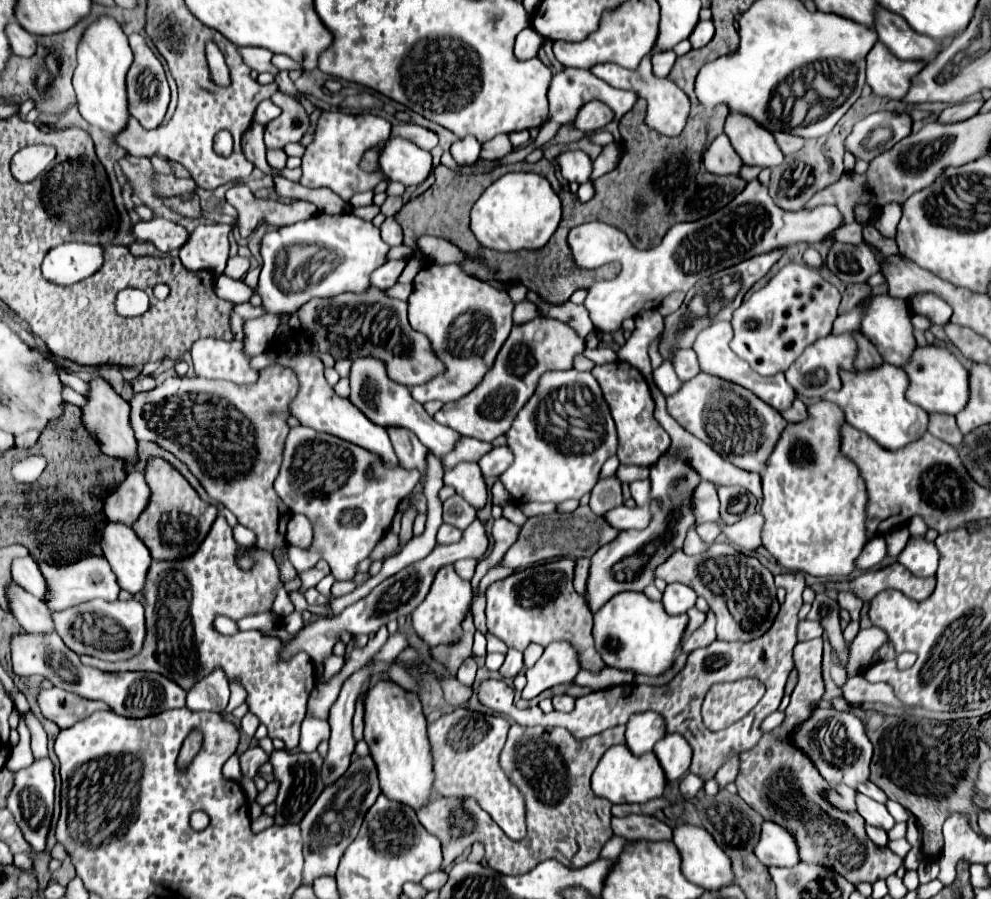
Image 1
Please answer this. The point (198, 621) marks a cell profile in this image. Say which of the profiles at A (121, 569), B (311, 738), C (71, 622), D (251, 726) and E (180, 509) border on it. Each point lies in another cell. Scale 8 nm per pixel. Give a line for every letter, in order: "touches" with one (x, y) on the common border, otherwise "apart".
A: touches (147, 578)
B: touches (299, 730)
C: touches (143, 643)
D: touches (255, 715)
E: touches (195, 551)

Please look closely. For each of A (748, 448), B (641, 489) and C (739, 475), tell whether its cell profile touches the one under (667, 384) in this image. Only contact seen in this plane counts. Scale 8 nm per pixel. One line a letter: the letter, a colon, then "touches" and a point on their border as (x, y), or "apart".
A: touches (676, 392)
B: apart
C: touches (659, 389)

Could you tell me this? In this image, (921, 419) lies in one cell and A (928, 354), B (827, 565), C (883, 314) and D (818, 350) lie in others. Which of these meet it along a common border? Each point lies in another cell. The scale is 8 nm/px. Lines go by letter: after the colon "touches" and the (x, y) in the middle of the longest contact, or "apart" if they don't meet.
A: touches (907, 395)
B: touches (839, 406)
C: touches (894, 366)
D: touches (841, 381)

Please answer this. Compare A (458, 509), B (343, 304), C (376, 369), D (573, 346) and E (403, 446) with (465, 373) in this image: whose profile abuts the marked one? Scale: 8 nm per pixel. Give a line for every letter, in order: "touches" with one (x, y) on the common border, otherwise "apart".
A: apart
B: touches (431, 346)
C: touches (414, 398)
D: touches (486, 372)
E: apart

